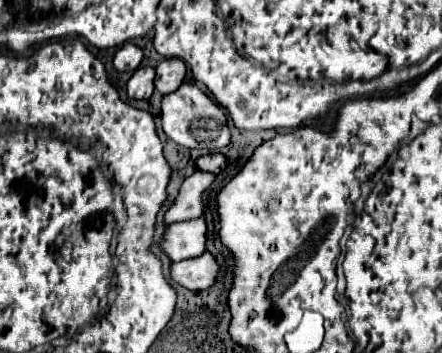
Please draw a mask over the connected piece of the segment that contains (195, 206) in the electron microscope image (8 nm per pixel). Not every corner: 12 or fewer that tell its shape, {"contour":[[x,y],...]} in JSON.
{"contour":[[193,172],[165,210],[165,224],[203,214],[213,174]]}

